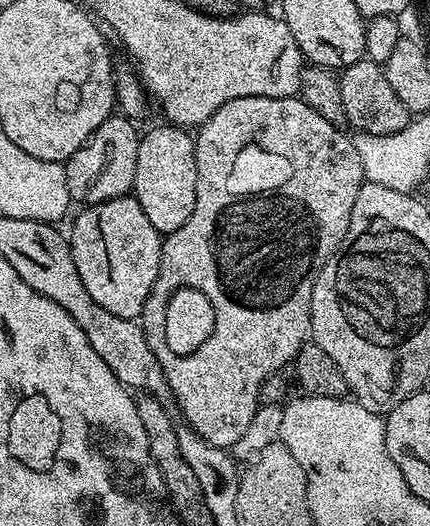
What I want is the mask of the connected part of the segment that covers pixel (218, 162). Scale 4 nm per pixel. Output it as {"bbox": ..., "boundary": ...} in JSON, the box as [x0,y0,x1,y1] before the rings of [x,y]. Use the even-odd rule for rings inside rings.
{"bbox":[141,97,363,449],"boundary":[[[237,97],[209,117],[203,126],[198,128],[194,136],[195,160],[197,161],[197,201],[193,205],[193,213],[189,213],[189,221],[181,225],[181,229],[174,231],[172,235],[163,239],[161,249],[161,265],[157,273],[157,281],[149,293],[149,297],[143,306],[141,326],[147,339],[151,343],[153,353],[161,365],[161,369],[167,378],[167,384],[171,390],[174,406],[179,406],[183,414],[182,422],[192,427],[198,435],[205,437],[213,445],[230,449],[241,437],[245,429],[260,407],[259,394],[263,382],[273,374],[282,372],[283,366],[290,364],[304,343],[308,342],[311,329],[311,302],[313,301],[313,285],[317,281],[317,273],[329,261],[329,257],[339,248],[345,233],[349,229],[349,217],[353,213],[353,201],[357,201],[357,193],[363,188],[363,166],[361,157],[355,148],[355,140],[336,124],[325,121],[317,109],[313,109],[305,100],[292,97],[278,99],[277,97]],[[188,287],[189,289],[201,289],[205,297],[209,297],[209,305],[213,305],[215,324],[213,333],[197,353],[178,355],[165,345],[165,305],[169,305],[169,297],[177,289]]]}

